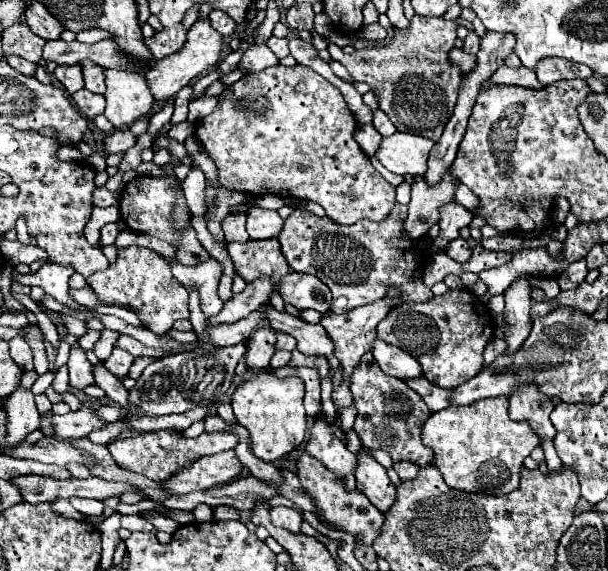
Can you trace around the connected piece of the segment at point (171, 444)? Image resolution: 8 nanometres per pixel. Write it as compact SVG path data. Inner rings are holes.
M161 429L151 433L139 433L127 439L117 439L115 443L109 443L107 449L123 469L143 473L145 477L157 483L165 483L165 479L171 479L171 475L175 475L179 469L195 463L201 457L233 449L235 443L239 443L239 435L235 435L233 431L215 431L215 433L203 433L195 439L185 439L177 429Z

